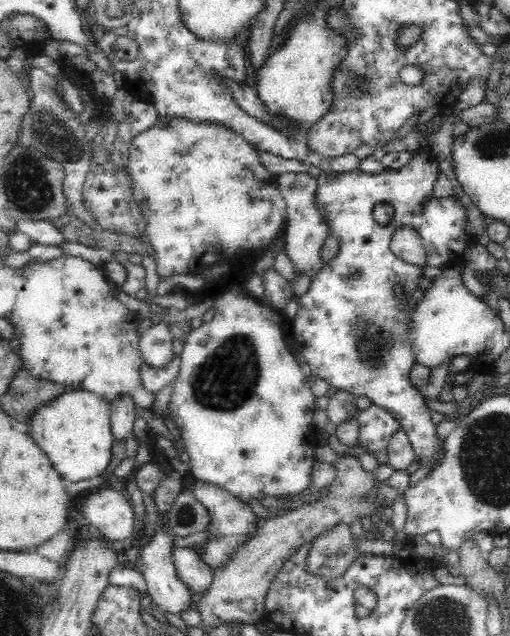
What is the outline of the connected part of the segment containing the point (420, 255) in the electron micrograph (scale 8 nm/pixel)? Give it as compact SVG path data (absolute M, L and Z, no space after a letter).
M408 225L399 228L392 234L390 250L398 260L421 268L423 277L427 279L438 278L442 275L441 269L432 268L426 264L426 249L424 249L422 238Z

